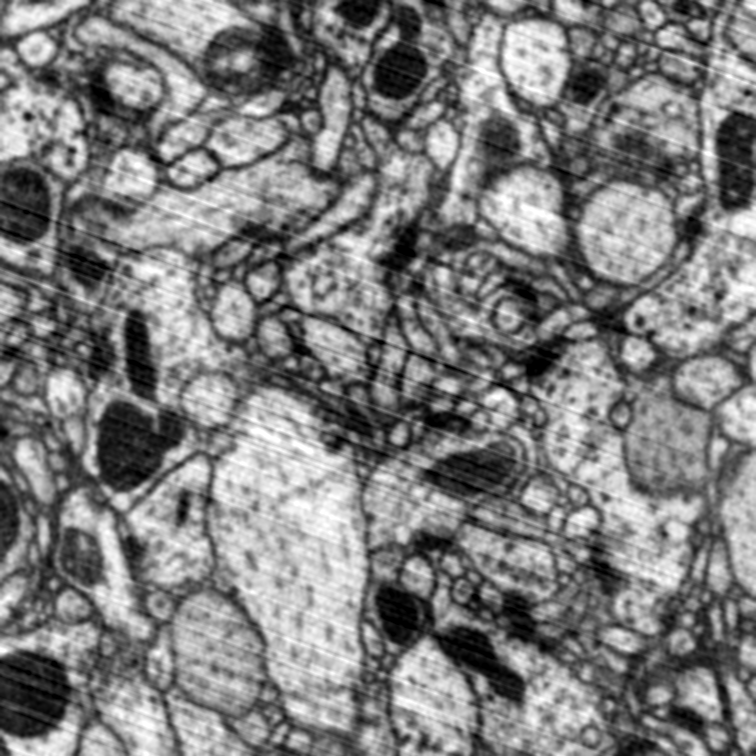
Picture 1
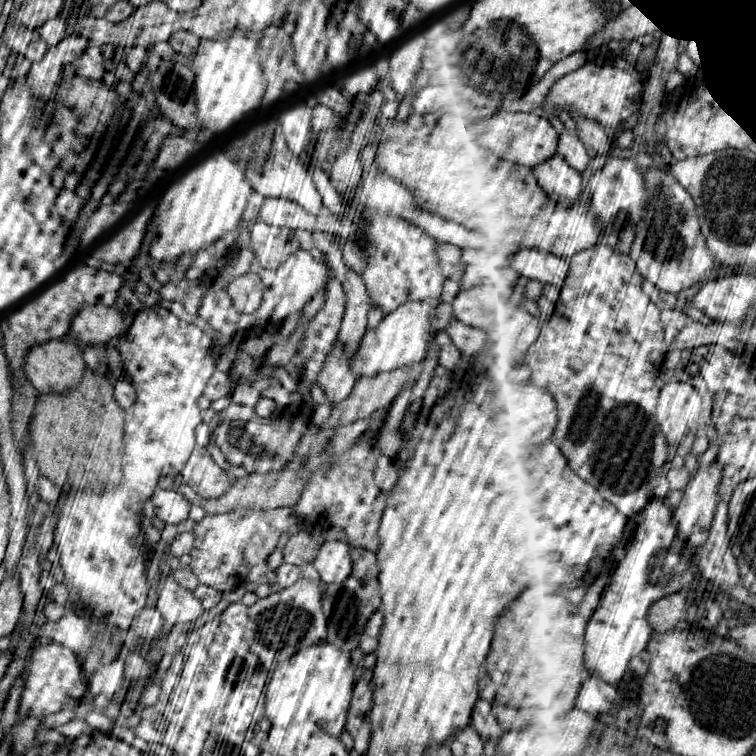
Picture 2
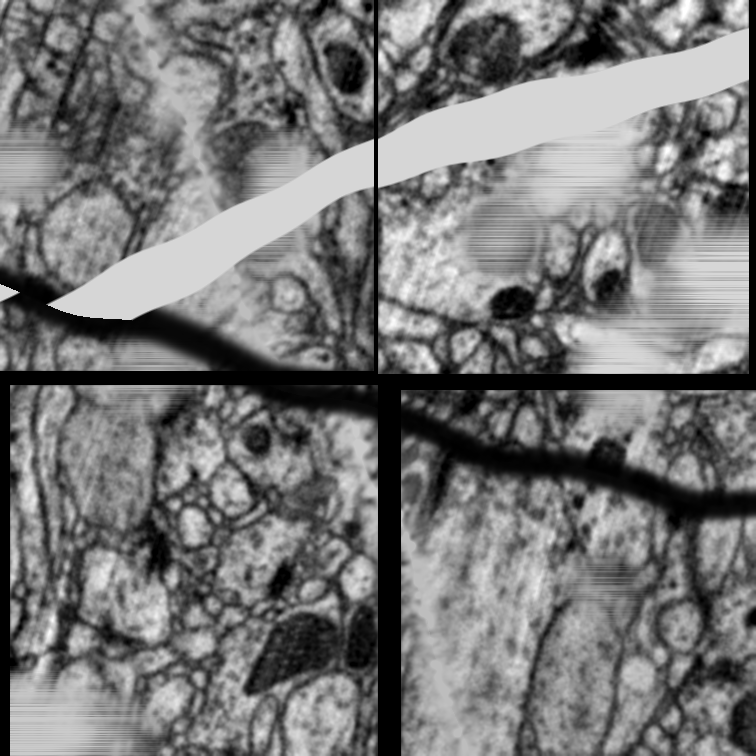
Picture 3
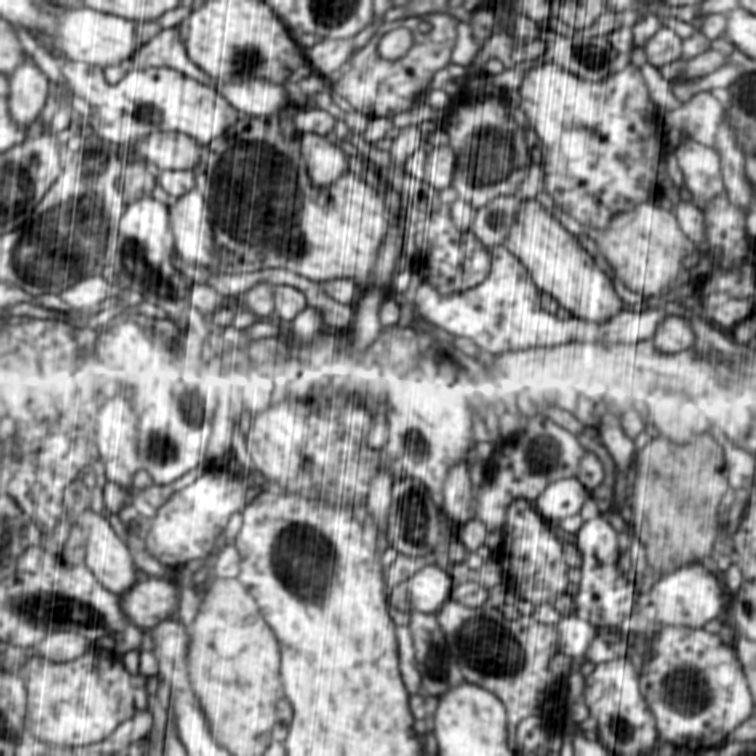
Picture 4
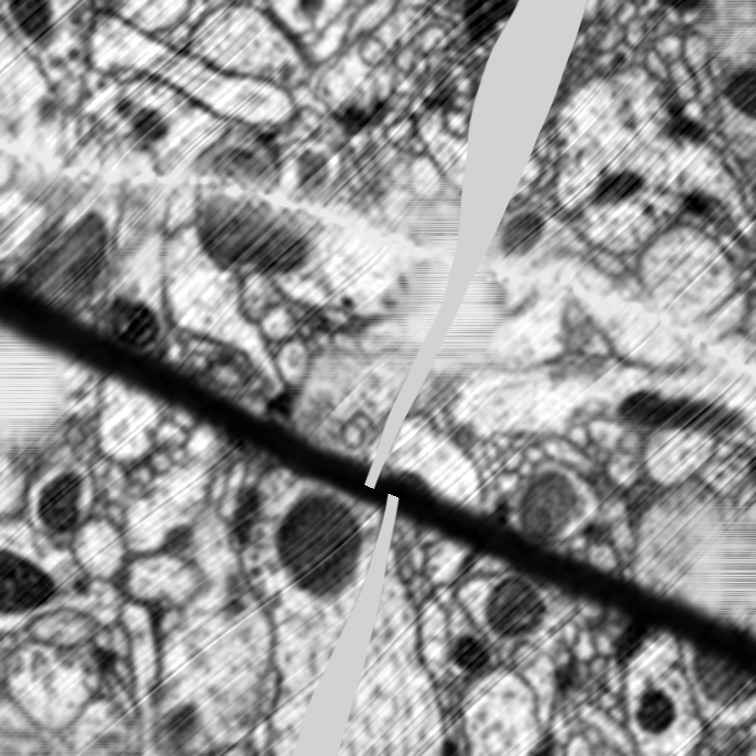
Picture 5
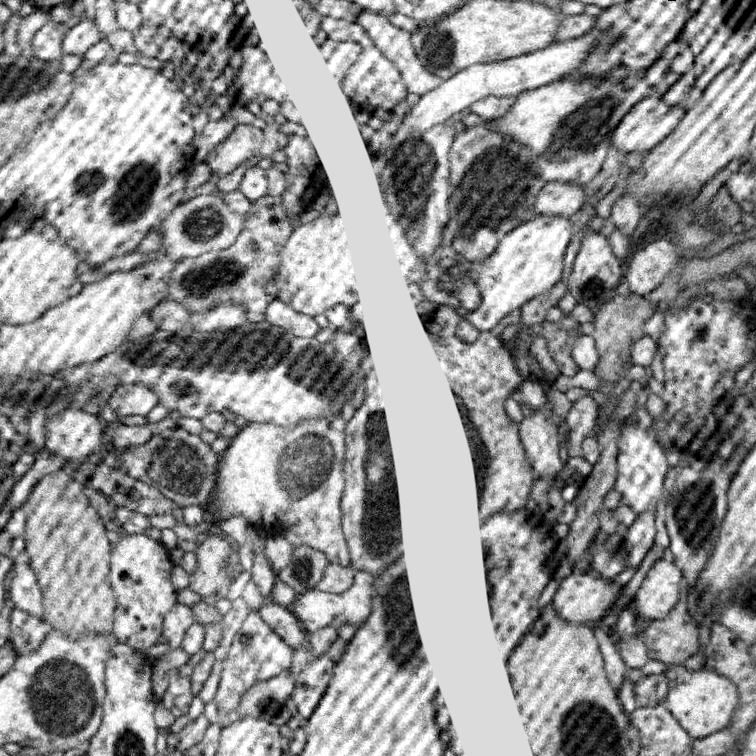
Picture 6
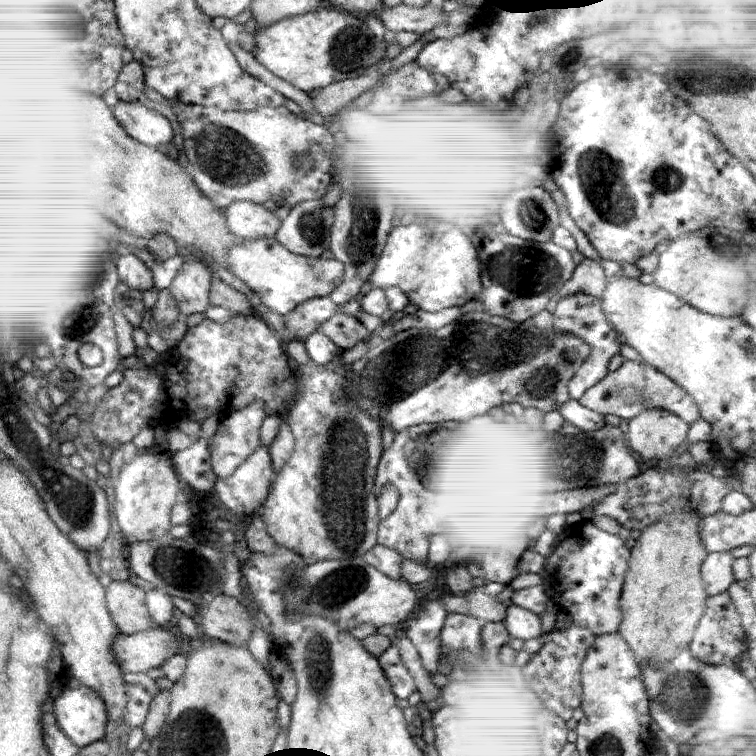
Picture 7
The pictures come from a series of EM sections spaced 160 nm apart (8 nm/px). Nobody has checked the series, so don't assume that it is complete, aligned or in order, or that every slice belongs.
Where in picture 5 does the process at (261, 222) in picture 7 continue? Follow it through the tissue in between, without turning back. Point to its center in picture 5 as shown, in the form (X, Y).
(181, 210)

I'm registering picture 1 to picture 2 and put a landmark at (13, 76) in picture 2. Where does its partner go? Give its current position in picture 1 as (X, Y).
(750, 72)

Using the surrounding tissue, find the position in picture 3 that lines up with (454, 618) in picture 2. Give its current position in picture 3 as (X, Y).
(497, 650)

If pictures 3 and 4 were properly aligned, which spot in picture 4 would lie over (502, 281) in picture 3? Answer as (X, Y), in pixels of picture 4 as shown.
(239, 233)

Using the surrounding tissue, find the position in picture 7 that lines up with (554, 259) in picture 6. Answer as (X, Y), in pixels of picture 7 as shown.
(224, 267)

